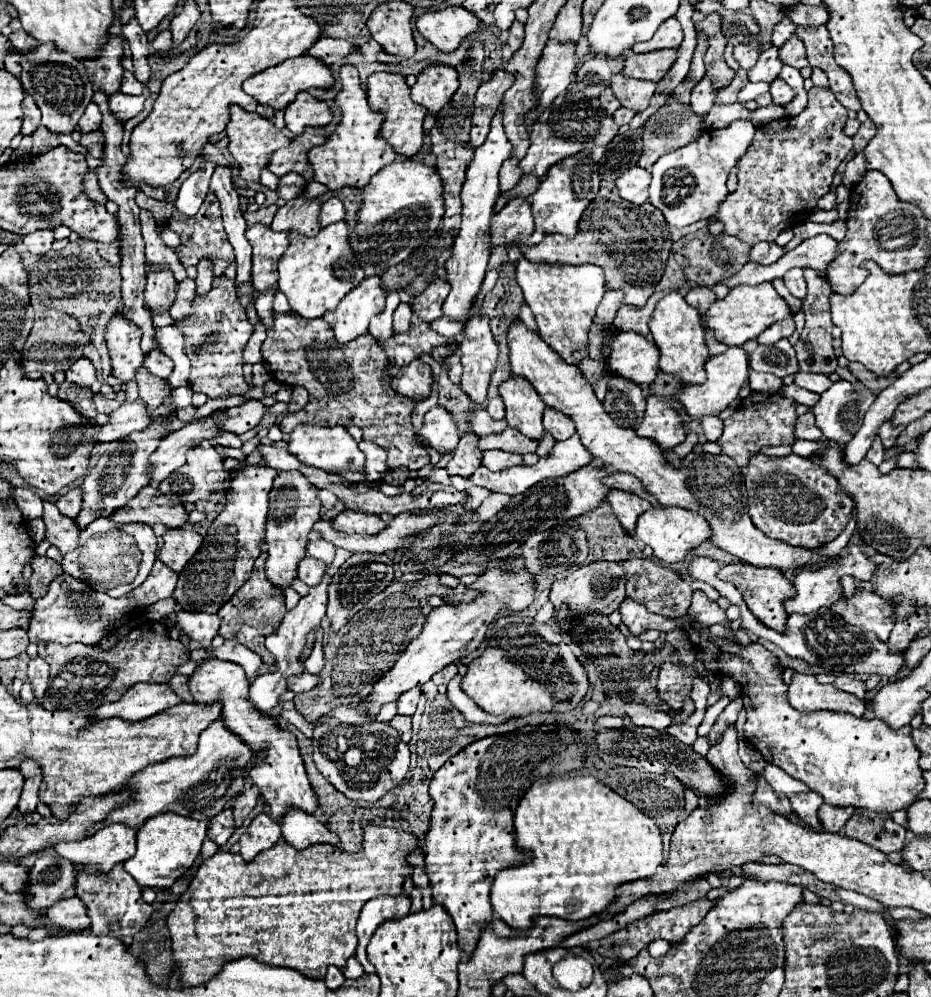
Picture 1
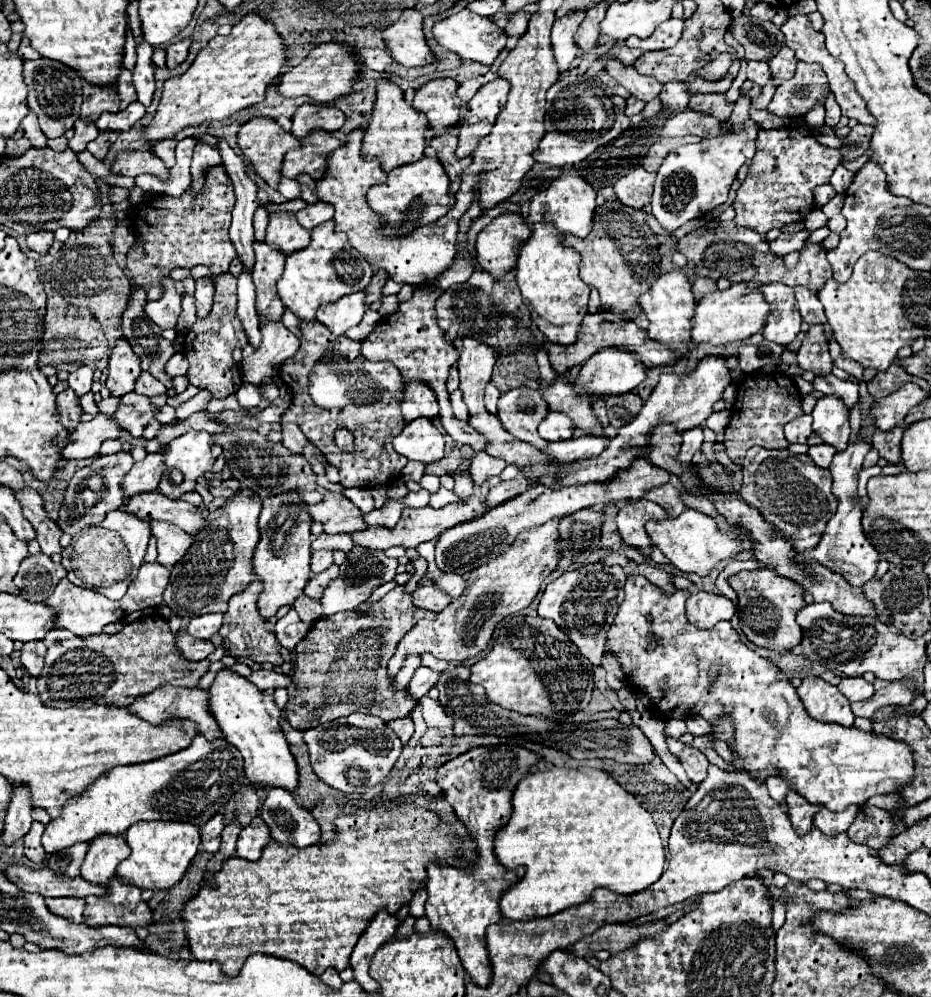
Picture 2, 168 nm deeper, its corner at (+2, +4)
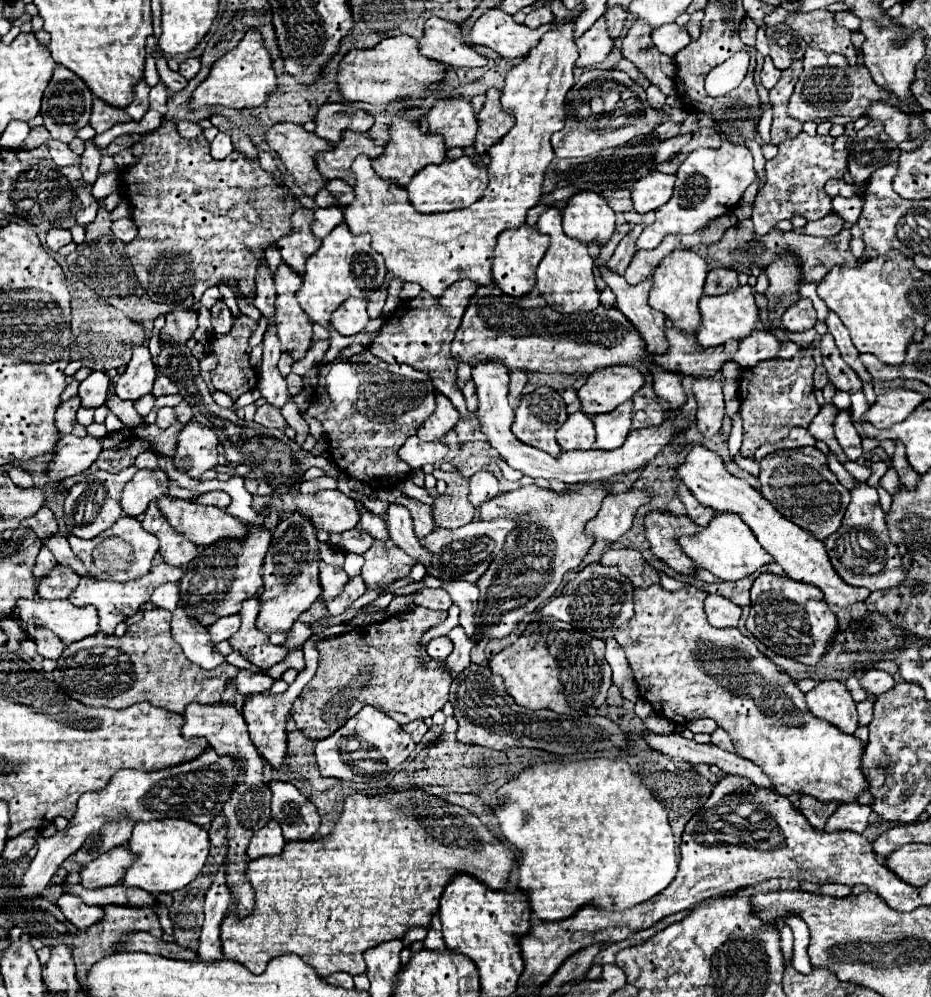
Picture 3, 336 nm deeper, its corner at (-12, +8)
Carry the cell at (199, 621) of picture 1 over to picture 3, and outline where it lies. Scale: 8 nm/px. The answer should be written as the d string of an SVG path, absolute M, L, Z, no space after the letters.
M234 614L234 616L226 616L222 620L216 620L212 626L208 626L208 632L210 632L210 640L214 644L222 642L222 640L228 640L236 630L240 628L240 616Z

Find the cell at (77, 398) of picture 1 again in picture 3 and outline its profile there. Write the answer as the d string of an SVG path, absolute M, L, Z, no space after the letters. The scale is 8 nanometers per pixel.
M72 396L70 400L62 402L56 408L56 426L62 434L74 434L74 436L86 436L86 426L76 422L76 410L80 408L78 396Z

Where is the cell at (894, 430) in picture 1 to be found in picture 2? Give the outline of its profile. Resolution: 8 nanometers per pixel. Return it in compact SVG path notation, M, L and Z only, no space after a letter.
M892 428L888 432L876 430L872 436L872 446L878 450L878 454L888 460L888 464L898 464L900 462L900 438L902 438L902 428Z

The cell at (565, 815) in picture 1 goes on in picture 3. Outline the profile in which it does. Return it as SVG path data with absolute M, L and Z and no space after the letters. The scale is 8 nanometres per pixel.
M582 760L570 764L538 764L502 784L490 800L508 844L520 852L520 888L530 892L530 909L544 922L572 916L580 906L594 904L628 910L662 892L678 872L674 834L662 804L622 760Z

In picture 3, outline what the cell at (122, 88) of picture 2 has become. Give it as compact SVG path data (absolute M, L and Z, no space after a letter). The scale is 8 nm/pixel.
M140 80L140 82L136 82L138 86L134 88L134 100L132 100L132 104L128 104L126 106L126 112L134 118L134 120L140 120L142 116L144 116L144 112L148 110L148 90L150 90L150 86L144 82L144 80Z

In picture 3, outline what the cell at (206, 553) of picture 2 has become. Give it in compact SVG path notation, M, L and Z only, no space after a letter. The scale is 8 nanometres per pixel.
M250 526L244 538L222 538L210 546L202 546L180 580L180 604L186 614L198 620L202 626L210 626L222 616L238 614L242 602L258 594L262 588L260 568L270 538L270 530L262 526Z

